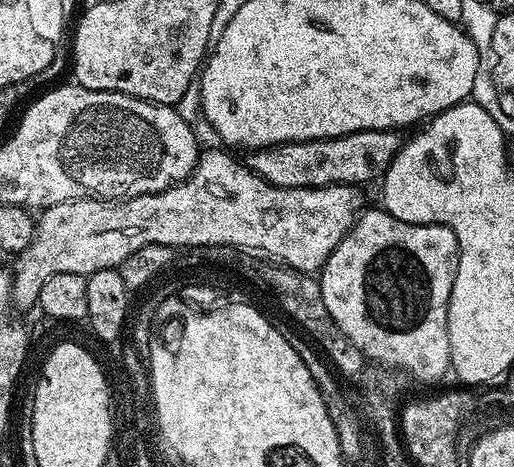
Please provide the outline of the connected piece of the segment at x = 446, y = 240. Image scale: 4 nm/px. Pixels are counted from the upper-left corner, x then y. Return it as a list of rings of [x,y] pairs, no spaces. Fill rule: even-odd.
[[[368,207],[360,215],[353,227],[345,234],[345,238],[341,238],[341,242],[333,250],[333,254],[329,254],[329,258],[324,262],[321,275],[318,277],[320,280],[317,281],[318,292],[325,300],[325,306],[333,318],[333,322],[337,322],[337,326],[345,334],[345,338],[349,338],[349,342],[353,342],[353,346],[357,346],[357,350],[361,350],[368,361],[379,366],[386,366],[388,369],[399,369],[400,372],[406,372],[408,376],[414,378],[418,383],[420,380],[423,384],[435,384],[443,375],[448,375],[451,367],[447,315],[449,314],[449,298],[453,290],[455,271],[459,261],[459,243],[453,234],[453,230],[449,230],[444,224],[434,222],[411,224],[410,219],[393,218],[393,214],[389,214],[382,207],[370,208]]]

